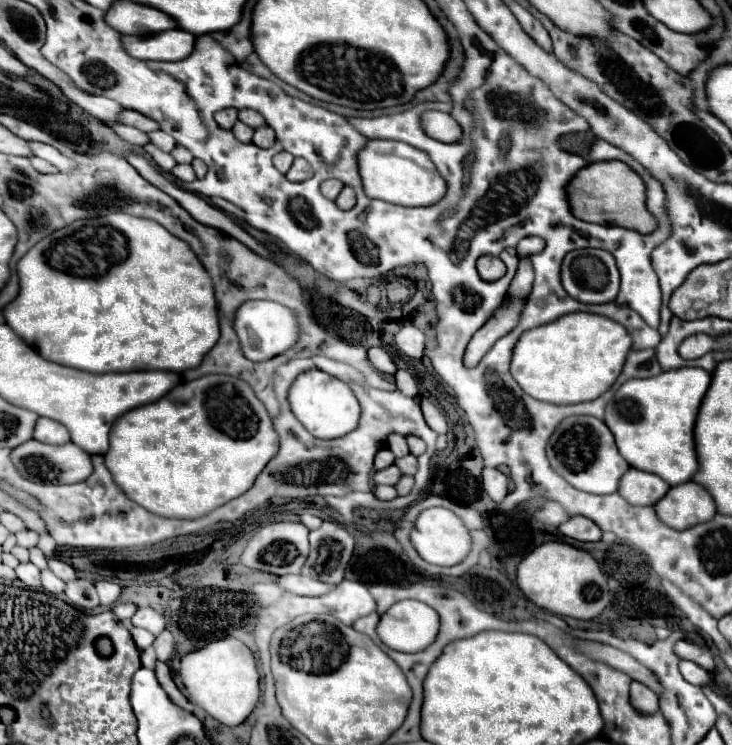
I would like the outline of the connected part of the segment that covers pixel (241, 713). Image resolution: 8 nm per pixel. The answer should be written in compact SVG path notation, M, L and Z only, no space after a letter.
M232 637L212 641L192 653L180 657L178 677L188 693L188 699L204 709L210 717L224 725L240 725L254 709L260 697L260 677L250 649Z

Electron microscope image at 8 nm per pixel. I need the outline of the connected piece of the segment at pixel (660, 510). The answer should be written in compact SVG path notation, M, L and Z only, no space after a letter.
M688 481L672 487L658 503L654 503L654 511L664 525L682 531L710 521L716 515L716 505L700 485Z

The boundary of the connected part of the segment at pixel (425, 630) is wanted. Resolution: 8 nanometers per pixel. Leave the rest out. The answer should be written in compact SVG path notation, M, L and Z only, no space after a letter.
M398 601L380 617L376 633L394 651L418 653L436 639L438 615L420 601Z

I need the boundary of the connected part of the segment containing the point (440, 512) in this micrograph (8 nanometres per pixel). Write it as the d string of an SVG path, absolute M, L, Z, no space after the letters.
M430 507L430 509L422 511L418 515L418 519L414 521L410 541L412 541L412 547L416 549L416 553L426 563L440 565L440 567L452 567L452 565L460 563L470 551L468 529L462 525L462 521L452 511L448 511L444 507Z

